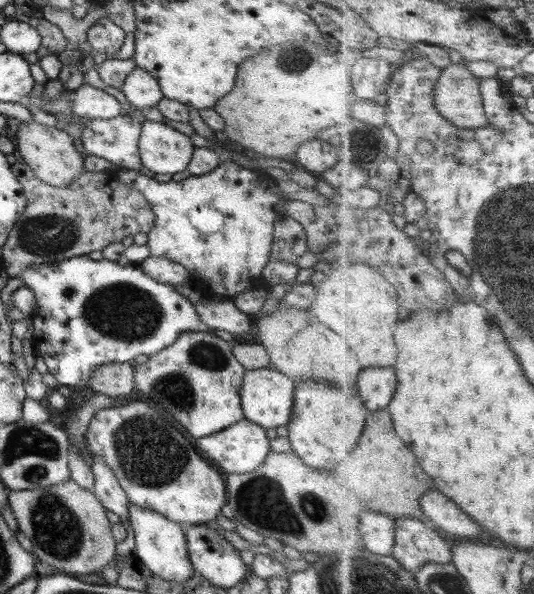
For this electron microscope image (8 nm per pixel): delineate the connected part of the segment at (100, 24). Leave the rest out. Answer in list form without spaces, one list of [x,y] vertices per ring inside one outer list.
[[[105,17],[99,18],[86,30],[86,47],[110,56],[123,44],[124,32]]]

